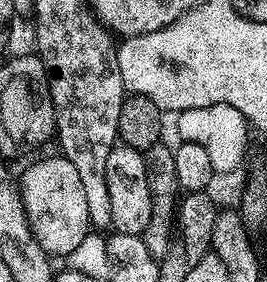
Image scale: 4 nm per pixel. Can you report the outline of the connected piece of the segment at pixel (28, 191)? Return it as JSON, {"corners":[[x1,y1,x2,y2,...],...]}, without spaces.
{"corners":[[61,156,42,158,20,174,20,185,28,224,40,248,44,248,44,252,51,256,68,256,76,252,76,248,80,248,80,244,84,244,92,232,92,227,84,188,72,163]]}

